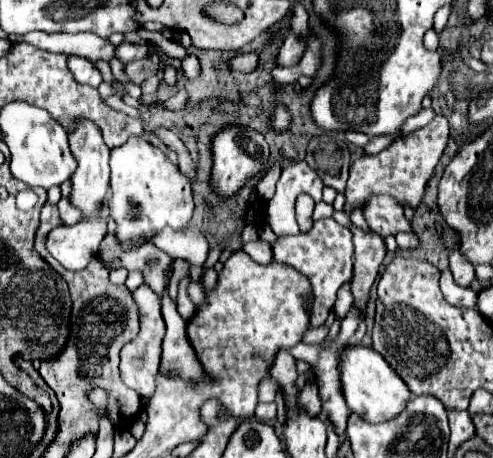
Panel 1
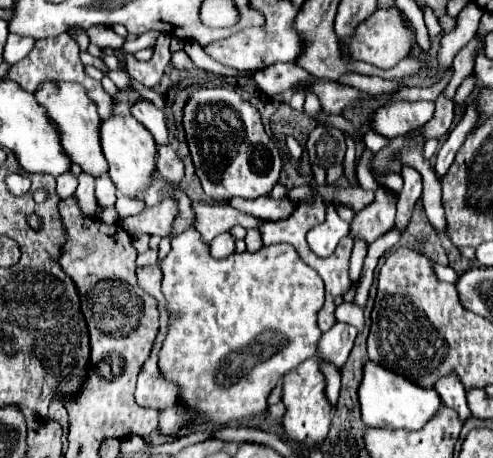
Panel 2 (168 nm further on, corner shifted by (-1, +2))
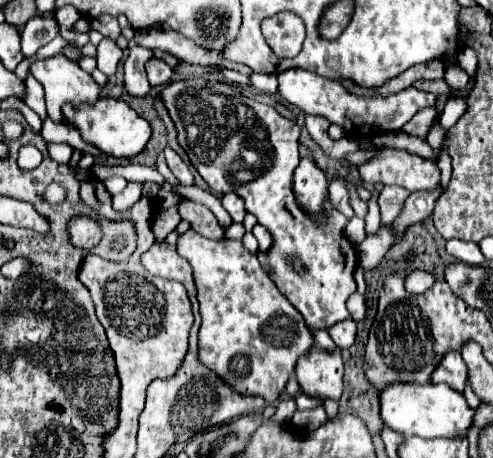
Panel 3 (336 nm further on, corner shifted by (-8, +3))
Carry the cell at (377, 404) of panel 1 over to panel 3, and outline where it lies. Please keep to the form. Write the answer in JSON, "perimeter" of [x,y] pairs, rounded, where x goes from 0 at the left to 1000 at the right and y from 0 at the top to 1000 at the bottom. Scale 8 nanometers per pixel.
{"perimeter":[[[795,836],[795,845],[779,845],[779,854],[771,854],[775,924],[811,950],[848,950],[856,959],[945,950],[949,932],[957,928],[957,906],[961,897],[949,889],[941,862],[901,836]]]}

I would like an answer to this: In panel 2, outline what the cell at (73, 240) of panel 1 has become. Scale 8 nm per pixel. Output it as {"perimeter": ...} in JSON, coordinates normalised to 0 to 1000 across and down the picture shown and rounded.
{"perimeter":[[[209,380],[209,384],[201,384],[197,389],[197,415],[193,415],[193,424],[197,424],[197,432],[201,432],[201,445],[205,450],[229,450],[233,445],[233,402],[225,397],[225,389],[217,384],[217,380]]]}

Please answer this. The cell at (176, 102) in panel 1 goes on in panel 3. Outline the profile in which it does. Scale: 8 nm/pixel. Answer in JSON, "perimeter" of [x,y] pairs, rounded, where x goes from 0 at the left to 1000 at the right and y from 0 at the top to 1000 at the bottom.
{"perimeter":[[[211,85],[203,98],[199,98],[199,120],[195,120],[195,133],[199,133],[199,151],[215,164],[215,168],[227,168],[235,159],[235,146],[247,129],[247,107],[223,90],[223,85]]]}

